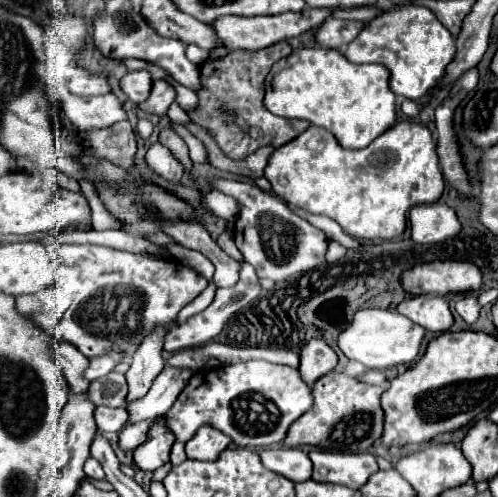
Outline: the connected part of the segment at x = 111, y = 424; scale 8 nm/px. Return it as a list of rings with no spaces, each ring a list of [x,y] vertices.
[[[98,407],[94,413],[94,419],[96,419],[100,433],[118,433],[126,425],[128,413],[124,407],[116,407],[116,409]]]

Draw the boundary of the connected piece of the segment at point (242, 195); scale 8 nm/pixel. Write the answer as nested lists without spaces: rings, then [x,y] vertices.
[[[216,179],[212,181],[212,185],[214,189],[230,197],[236,197],[238,203],[242,205],[240,215],[234,223],[234,241],[244,261],[256,269],[258,277],[284,281],[294,273],[306,273],[326,263],[326,249],[328,249],[330,237],[322,229],[310,225],[304,217],[292,213],[286,203],[258,189],[256,185],[248,185],[240,181]]]

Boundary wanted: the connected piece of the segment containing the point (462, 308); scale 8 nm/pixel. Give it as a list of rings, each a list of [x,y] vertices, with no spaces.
[[[466,295],[464,299],[460,299],[456,303],[456,311],[466,323],[474,323],[478,319],[478,313],[480,313],[480,305],[476,301],[476,295]]]

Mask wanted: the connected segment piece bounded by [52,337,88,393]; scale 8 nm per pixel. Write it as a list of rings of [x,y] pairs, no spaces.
[[[62,337],[54,339],[52,353],[54,353],[56,361],[62,365],[64,377],[66,377],[68,385],[72,385],[72,393],[86,391],[88,381],[82,377],[82,373],[88,367],[88,359],[82,357],[82,353],[78,353],[78,349],[74,349],[74,345],[66,345],[66,341],[62,341]]]

